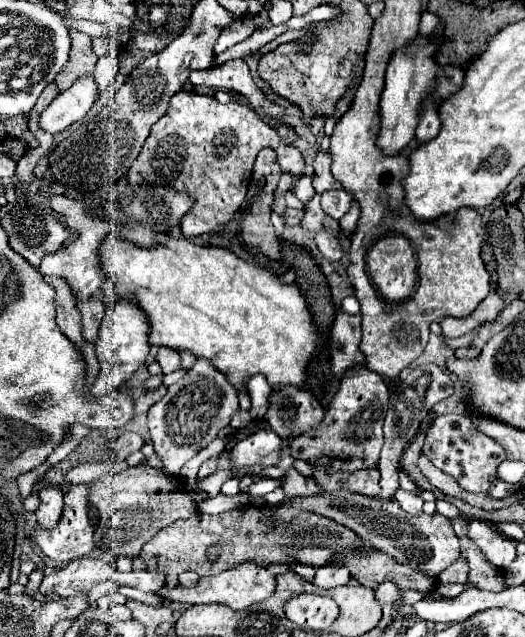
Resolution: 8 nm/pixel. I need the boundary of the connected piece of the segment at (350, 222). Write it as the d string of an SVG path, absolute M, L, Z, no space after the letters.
M353 199L349 214L345 214L345 216L341 218L339 226L341 226L343 230L355 230L357 220L359 220L359 206L357 206L357 201Z

